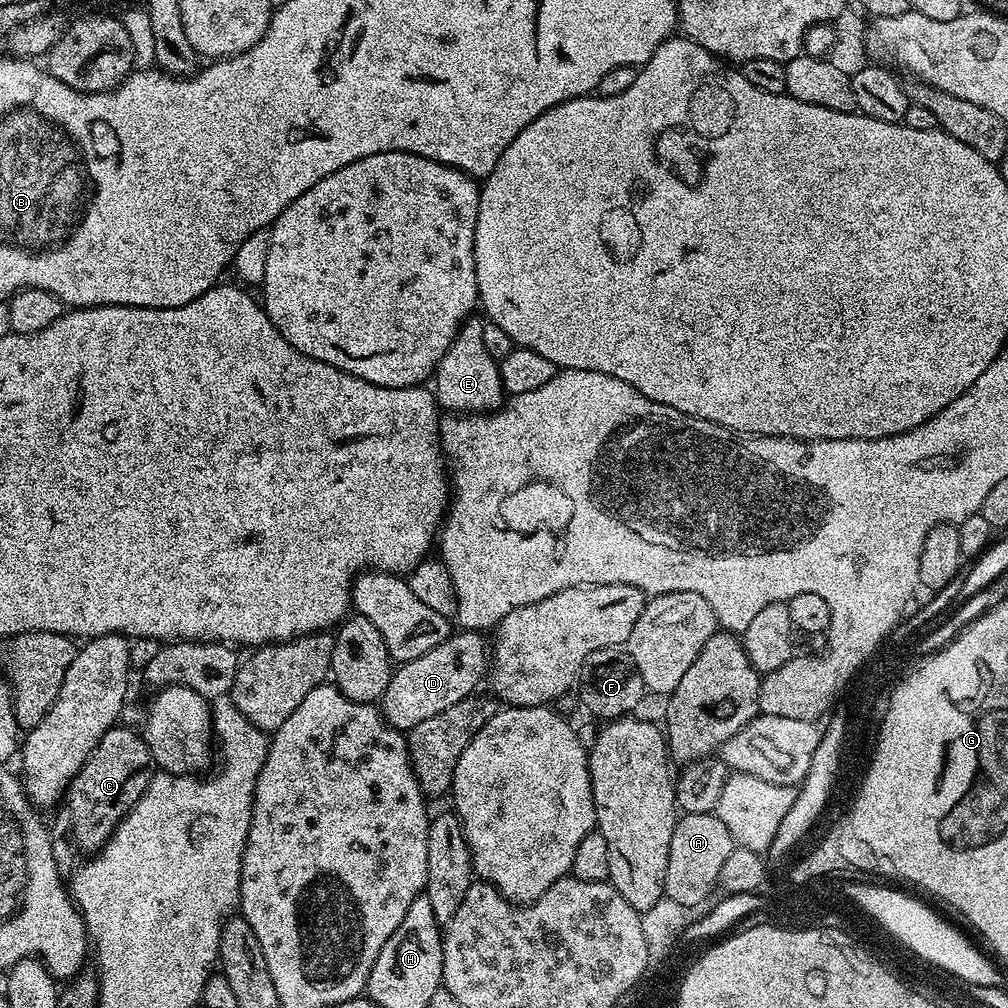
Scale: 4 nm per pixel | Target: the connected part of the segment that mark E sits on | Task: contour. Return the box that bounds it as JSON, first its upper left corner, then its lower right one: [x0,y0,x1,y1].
[436,315,506,414]

